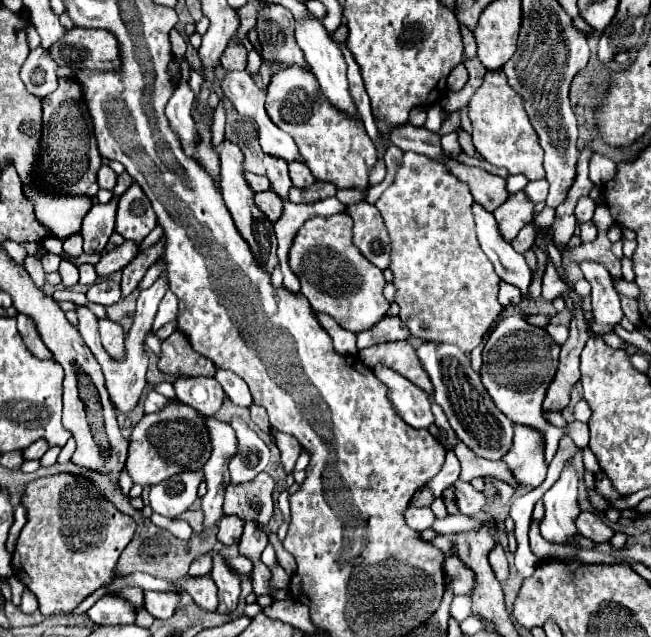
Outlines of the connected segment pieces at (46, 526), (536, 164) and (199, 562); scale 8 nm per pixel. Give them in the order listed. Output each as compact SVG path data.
M54 474L38 478L26 486L22 502L28 510L28 522L22 528L16 550L12 554L12 570L26 588L30 588L40 604L44 616L58 612L72 612L84 598L88 598L96 588L112 582L112 572L118 556L128 546L136 532L136 522L114 508L100 490L84 476L76 474Z
M502 70L486 74L484 84L476 90L468 104L468 116L474 126L474 146L490 164L502 166L510 174L524 174L528 180L544 178L542 146L538 144L538 134L524 110L524 100L508 86Z
M202 554L202 556L198 556L198 558L192 562L188 574L190 574L190 576L204 576L204 574L210 574L210 570L212 570L212 560L210 560L208 554Z

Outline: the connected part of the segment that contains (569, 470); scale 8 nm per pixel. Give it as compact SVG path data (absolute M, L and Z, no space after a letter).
M568 458L564 462L562 476L542 497L545 516L540 522L540 534L544 540L556 542L556 530L558 530L558 542L560 542L560 530L562 530L560 544L564 544L566 538L578 534L574 526L574 518L580 514L577 497L578 476L576 470L572 468L572 458Z

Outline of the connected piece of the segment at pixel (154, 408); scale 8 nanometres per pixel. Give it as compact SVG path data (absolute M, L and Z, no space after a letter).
M152 390L152 392L146 396L146 400L144 400L144 410L146 410L146 412L158 412L166 402L168 402L166 396L162 396L162 394L158 394L158 392Z

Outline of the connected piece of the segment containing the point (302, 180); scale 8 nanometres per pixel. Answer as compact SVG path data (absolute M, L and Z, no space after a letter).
M290 162L290 164L288 164L288 170L290 170L292 184L298 186L298 188L306 188L306 186L310 186L310 184L316 182L316 178L314 178L312 172L308 170L308 166L302 164L302 162Z

